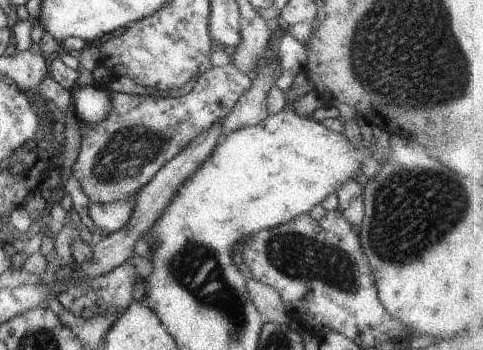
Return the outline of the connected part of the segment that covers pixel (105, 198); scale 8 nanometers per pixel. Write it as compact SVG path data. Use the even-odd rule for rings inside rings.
M230 63L226 66L214 66L201 73L194 89L180 97L148 97L148 95L128 95L128 93L106 90L112 101L112 111L104 121L96 125L80 123L82 136L80 155L72 167L72 176L78 180L91 203L110 204L132 199L154 178L154 175L158 174L160 169L164 168L166 163L180 154L184 147L188 147L190 141L194 141L214 123L222 123L234 109L238 99L252 87L252 83L251 75L238 71L238 67Z

